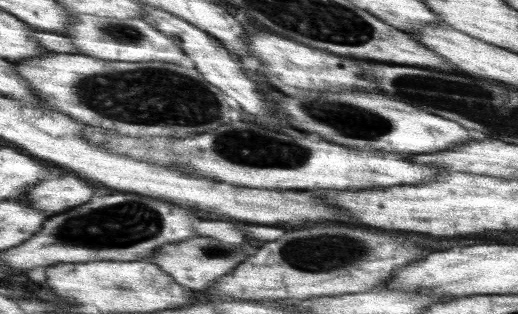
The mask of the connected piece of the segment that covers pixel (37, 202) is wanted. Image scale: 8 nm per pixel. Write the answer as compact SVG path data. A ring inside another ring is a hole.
M74 176L52 178L34 186L32 194L26 196L31 206L52 214L66 212L68 208L86 205L94 198L94 188Z

